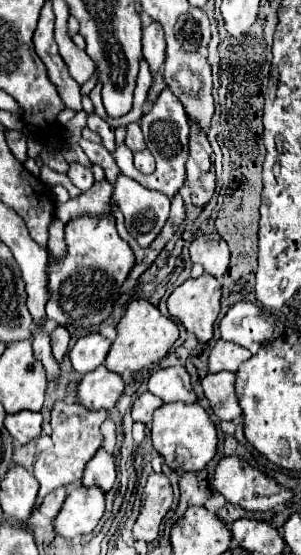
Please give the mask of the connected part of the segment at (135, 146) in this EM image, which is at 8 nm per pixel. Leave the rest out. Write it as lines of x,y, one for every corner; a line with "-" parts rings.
130,123
126,125
128,129
128,135
126,135
126,145
132,149
132,151
142,151
146,147
144,143
144,137
142,137
142,131
140,131
140,125
138,123

